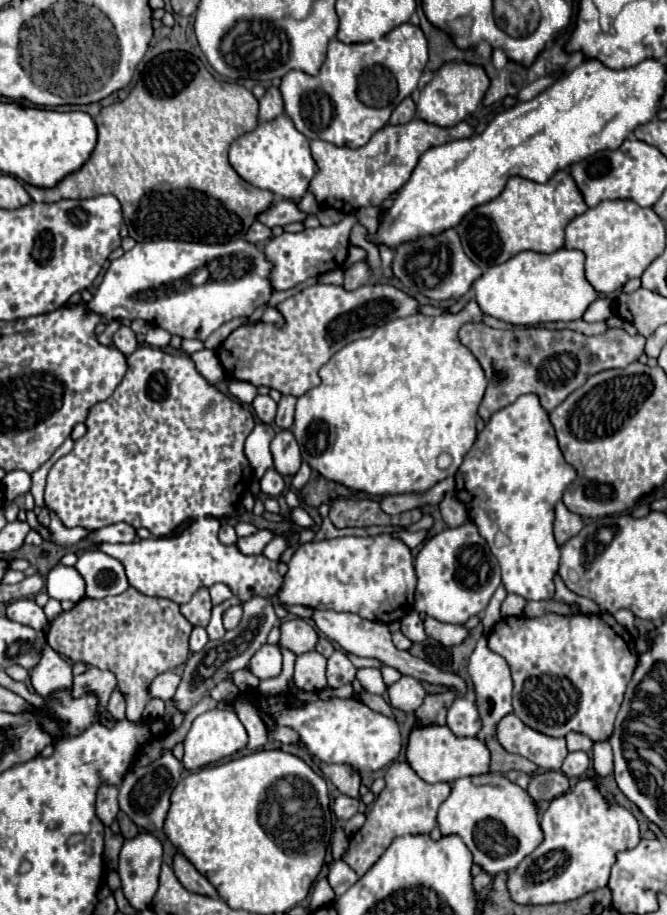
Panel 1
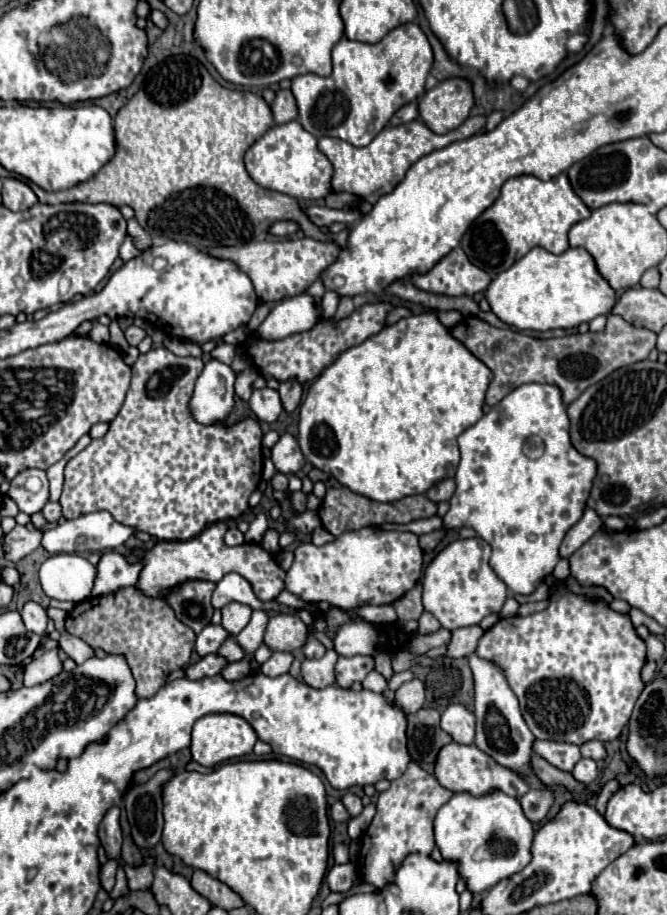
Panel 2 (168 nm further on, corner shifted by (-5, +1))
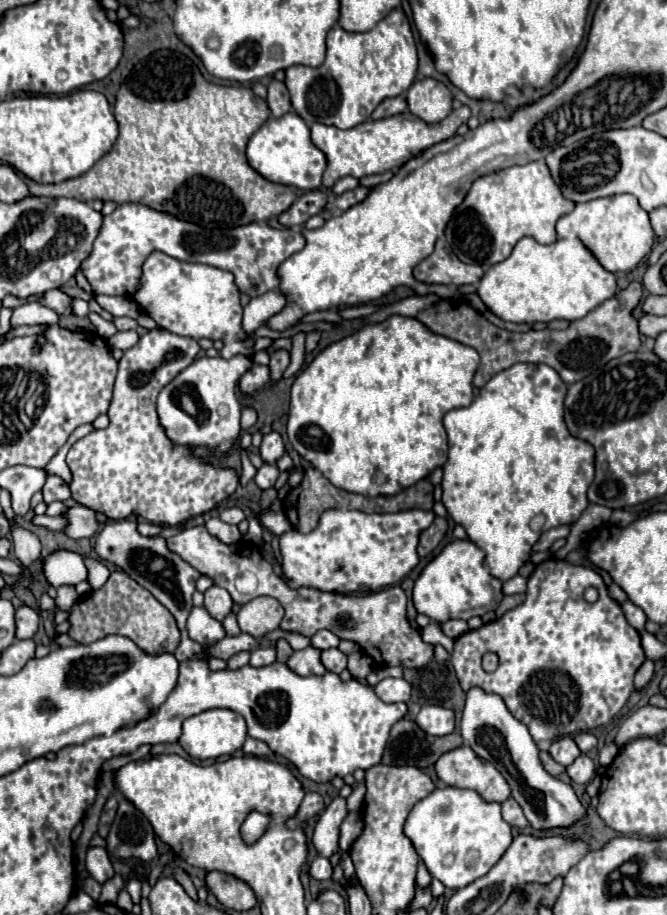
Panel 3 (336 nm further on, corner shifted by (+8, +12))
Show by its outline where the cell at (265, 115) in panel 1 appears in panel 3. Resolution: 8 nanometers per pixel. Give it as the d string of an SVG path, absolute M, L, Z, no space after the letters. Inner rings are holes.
M272 80L268 86L268 108L272 112L272 116L284 116L286 112L292 110L290 104L290 96L286 90L286 84L280 80Z

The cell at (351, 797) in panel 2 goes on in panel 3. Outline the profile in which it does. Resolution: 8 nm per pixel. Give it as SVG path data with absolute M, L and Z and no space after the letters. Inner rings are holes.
M340 796L334 798L332 804L322 812L322 816L314 828L314 836L312 836L312 844L320 856L330 858L334 852L338 852L340 824L346 818L346 814L348 814L346 800Z

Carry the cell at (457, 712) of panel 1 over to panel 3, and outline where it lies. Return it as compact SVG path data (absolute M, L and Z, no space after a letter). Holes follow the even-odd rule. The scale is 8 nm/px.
M422 706L416 716L416 724L430 736L448 736L454 732L454 712L442 706Z

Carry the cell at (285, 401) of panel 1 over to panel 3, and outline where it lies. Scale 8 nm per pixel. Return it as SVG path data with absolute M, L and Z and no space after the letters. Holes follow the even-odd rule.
M274 350L270 354L270 372L272 372L272 380L280 380L282 372L286 370L286 366L290 364L290 352L288 350Z

